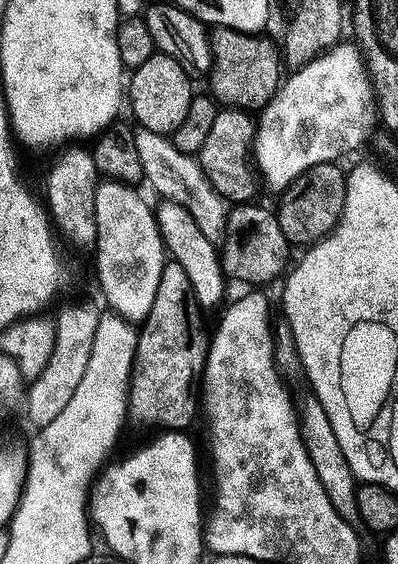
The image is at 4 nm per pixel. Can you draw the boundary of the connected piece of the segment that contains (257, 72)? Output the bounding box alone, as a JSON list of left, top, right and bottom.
[211,26,282,112]

